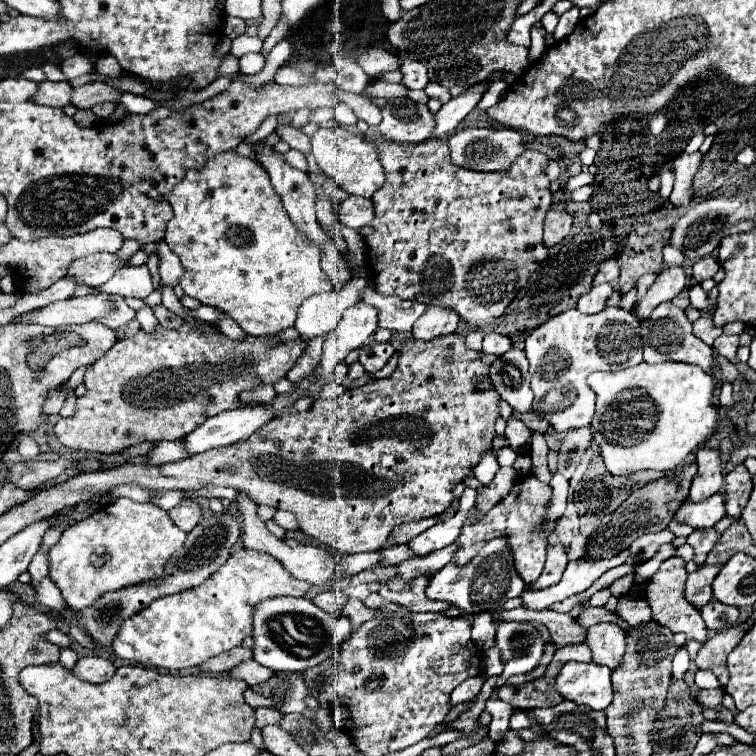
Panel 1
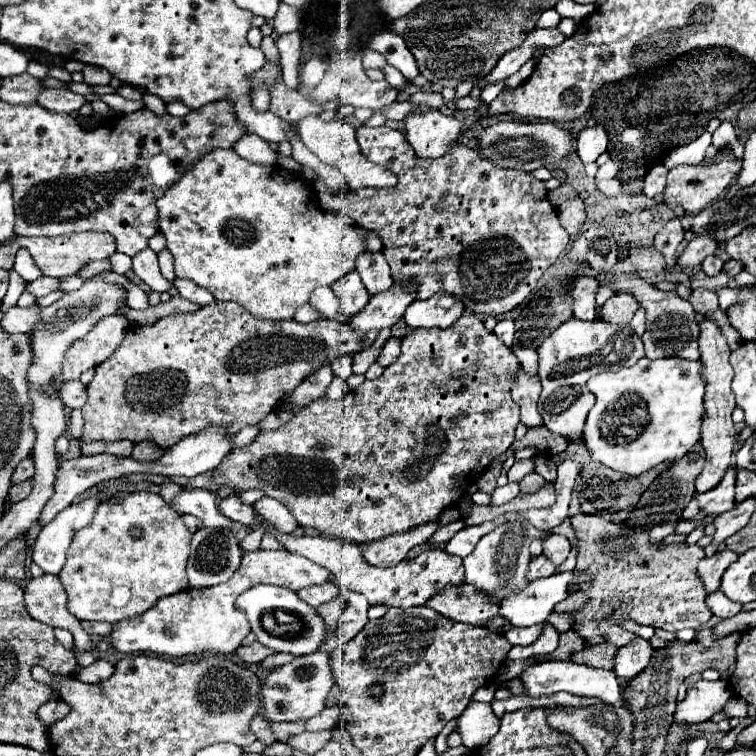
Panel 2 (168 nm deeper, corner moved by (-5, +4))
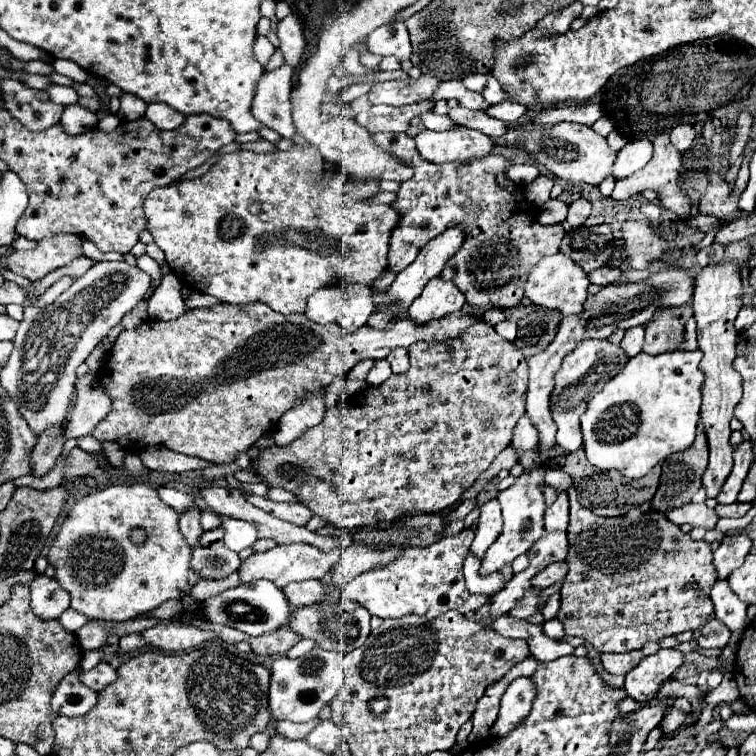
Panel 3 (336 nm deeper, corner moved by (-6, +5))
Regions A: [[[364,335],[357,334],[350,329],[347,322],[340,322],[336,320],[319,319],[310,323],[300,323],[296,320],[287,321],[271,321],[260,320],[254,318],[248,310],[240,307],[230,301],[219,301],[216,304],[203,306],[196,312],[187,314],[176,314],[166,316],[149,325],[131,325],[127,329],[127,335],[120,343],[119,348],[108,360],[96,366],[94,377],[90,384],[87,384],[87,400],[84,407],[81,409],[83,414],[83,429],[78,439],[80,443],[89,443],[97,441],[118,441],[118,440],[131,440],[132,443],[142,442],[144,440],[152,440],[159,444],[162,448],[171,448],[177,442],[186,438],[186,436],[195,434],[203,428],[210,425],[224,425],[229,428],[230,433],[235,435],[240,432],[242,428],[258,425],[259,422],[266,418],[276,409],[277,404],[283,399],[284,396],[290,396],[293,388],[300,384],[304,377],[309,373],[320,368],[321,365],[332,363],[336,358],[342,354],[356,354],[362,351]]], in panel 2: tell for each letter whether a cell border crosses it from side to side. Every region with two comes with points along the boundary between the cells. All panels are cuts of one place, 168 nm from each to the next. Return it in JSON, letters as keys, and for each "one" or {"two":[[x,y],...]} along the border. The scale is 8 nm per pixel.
{"A":"one"}

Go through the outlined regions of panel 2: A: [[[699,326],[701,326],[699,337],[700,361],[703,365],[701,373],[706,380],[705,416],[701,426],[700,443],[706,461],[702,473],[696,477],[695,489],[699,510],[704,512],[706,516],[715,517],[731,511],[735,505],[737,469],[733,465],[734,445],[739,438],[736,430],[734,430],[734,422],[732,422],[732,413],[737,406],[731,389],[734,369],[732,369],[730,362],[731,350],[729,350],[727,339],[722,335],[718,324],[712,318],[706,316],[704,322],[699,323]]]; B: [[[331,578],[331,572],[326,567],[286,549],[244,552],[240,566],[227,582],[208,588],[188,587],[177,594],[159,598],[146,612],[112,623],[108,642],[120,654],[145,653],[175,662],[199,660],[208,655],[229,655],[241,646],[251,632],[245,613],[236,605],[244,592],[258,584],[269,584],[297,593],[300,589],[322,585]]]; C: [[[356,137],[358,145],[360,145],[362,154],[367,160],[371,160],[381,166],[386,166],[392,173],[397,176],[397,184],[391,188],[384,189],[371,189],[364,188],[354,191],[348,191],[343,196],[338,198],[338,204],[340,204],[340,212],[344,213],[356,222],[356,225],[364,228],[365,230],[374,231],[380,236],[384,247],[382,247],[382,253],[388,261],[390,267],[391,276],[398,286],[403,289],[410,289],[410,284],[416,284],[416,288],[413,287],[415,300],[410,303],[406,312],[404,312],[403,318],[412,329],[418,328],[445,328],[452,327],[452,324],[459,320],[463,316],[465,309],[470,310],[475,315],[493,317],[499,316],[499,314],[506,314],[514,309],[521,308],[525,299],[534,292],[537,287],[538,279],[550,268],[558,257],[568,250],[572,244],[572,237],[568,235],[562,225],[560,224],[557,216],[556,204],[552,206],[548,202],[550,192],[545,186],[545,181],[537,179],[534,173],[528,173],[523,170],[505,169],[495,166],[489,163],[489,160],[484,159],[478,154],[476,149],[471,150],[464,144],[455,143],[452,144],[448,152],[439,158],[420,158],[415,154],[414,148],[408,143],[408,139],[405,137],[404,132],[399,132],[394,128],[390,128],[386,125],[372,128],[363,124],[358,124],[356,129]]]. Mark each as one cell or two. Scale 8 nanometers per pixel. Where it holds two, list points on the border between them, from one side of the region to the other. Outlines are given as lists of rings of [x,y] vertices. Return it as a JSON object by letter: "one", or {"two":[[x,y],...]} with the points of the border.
{"A":{"two":[[732,464],[714,487],[697,493]]},"B":"one","C":{"two":[[415,299],[426,299],[440,290],[454,295],[465,308]]}}

